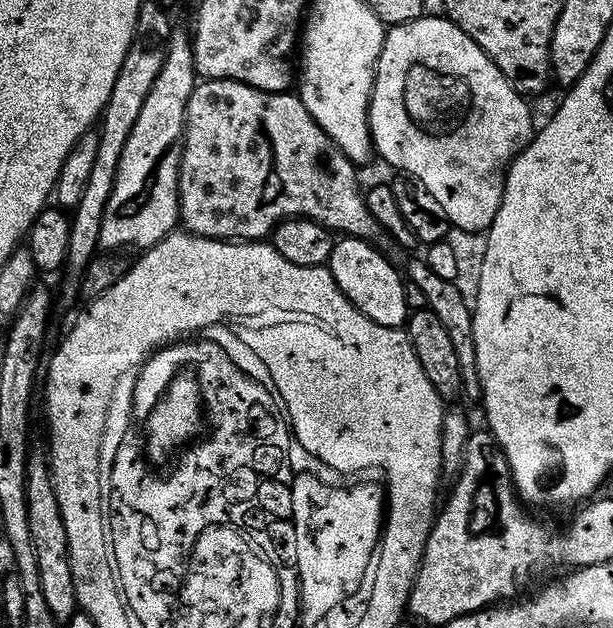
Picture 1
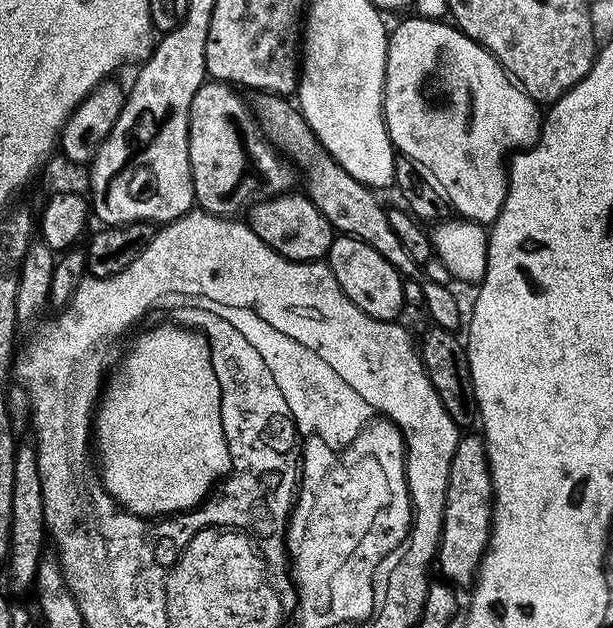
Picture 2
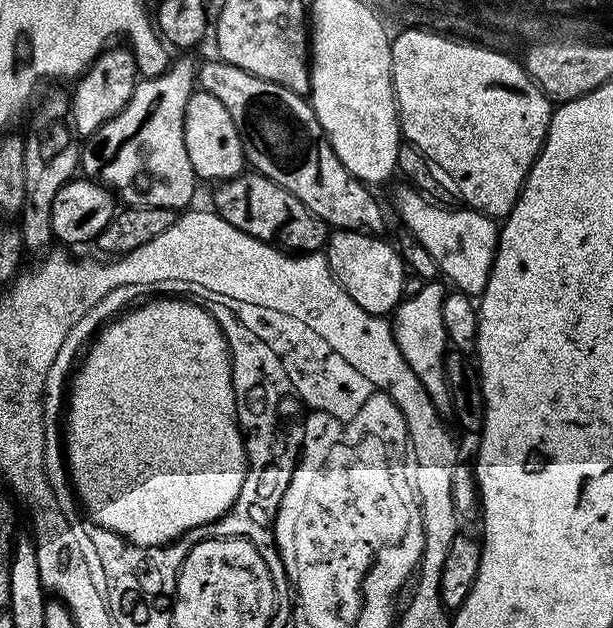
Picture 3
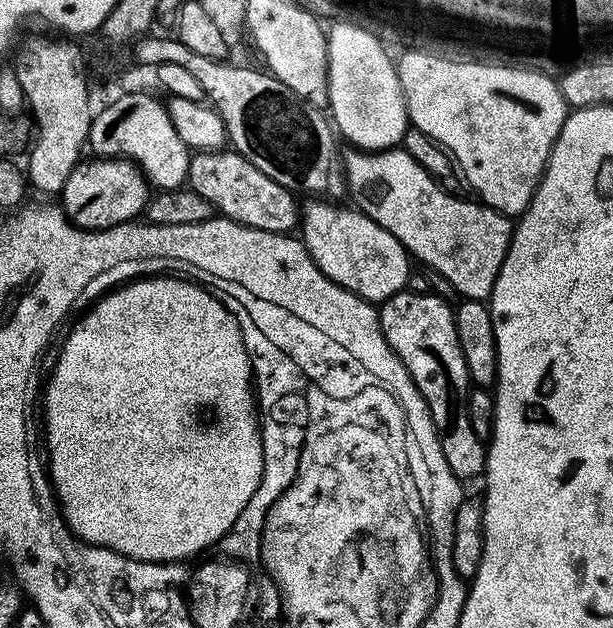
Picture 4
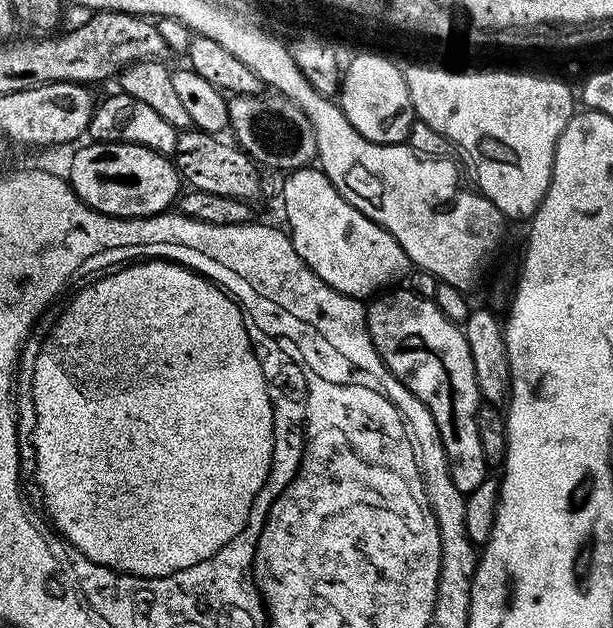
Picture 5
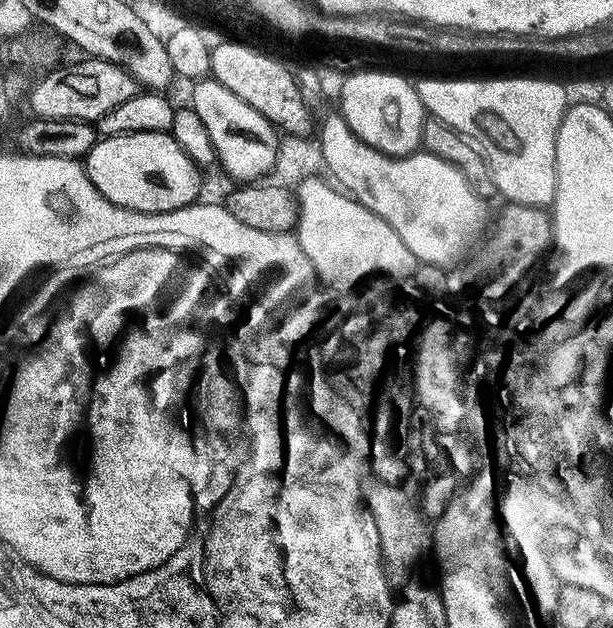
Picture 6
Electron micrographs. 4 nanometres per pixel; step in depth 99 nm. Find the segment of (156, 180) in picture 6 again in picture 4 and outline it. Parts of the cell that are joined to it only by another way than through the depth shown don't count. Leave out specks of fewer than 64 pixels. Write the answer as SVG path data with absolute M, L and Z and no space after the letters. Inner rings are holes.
M91 158L76 165L76 169L66 178L62 193L62 207L69 222L88 232L97 232L103 228L113 228L119 224L135 221L144 211L150 199L150 185L147 176L132 163L123 158Z

